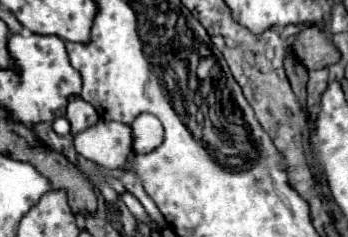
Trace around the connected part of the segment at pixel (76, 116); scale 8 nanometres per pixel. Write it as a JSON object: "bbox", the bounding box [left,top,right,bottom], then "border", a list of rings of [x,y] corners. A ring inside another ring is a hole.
{"bbox":[65,96,99,136],"border":[[[73,96],[69,100],[65,118],[71,124],[71,136],[77,136],[79,132],[83,132],[83,128],[91,128],[91,124],[97,124],[97,120],[99,120],[95,108],[89,102],[81,100],[79,96]]]}

